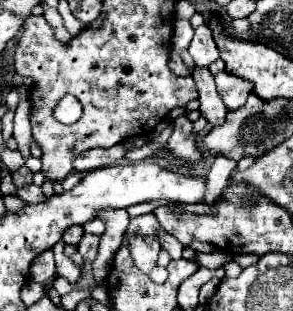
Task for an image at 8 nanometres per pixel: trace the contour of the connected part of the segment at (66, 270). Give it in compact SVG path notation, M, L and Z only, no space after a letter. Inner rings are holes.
M56 242L56 244L52 246L54 258L56 258L56 268L60 270L60 276L68 278L68 280L74 284L76 278L80 276L80 268L78 268L70 258L66 258L62 250L64 250L64 242Z

